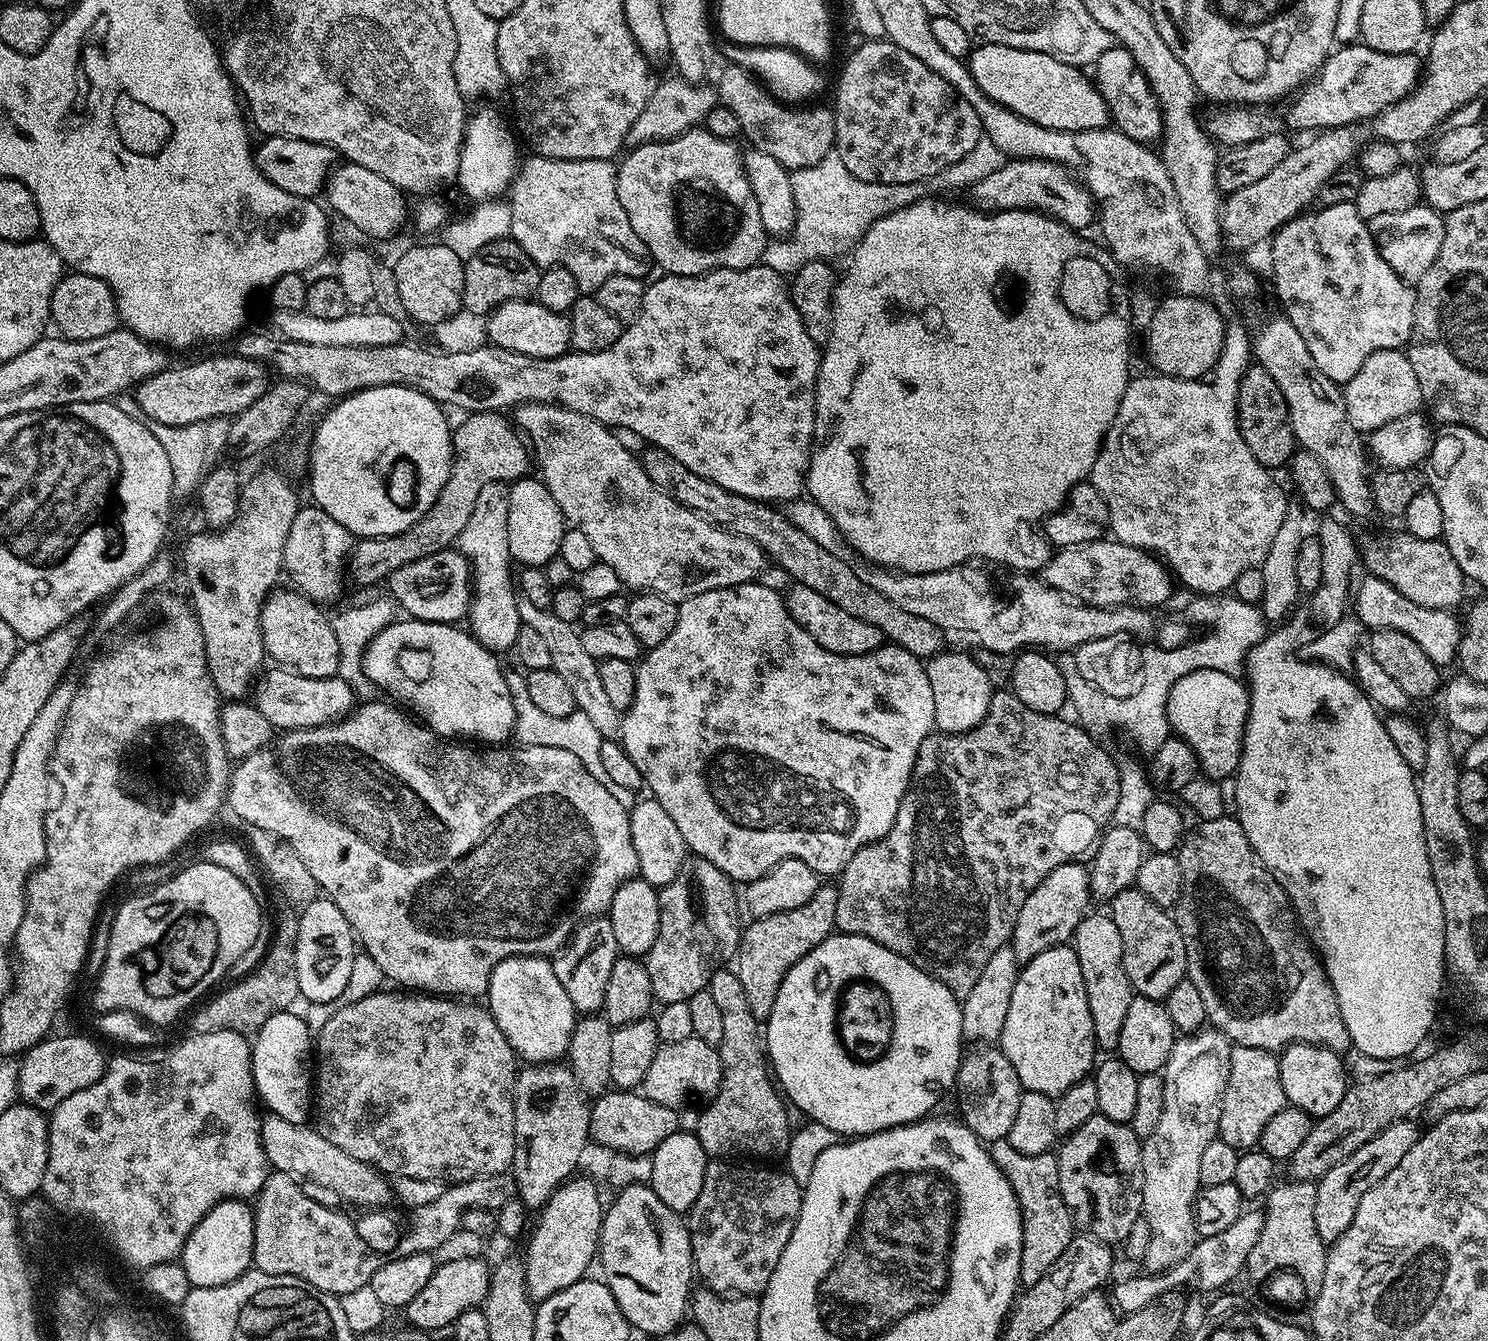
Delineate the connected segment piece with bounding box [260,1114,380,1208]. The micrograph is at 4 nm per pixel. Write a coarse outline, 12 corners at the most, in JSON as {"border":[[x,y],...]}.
{"border":[[270,1114],[260,1137],[275,1171],[374,1208],[378,1171]]}

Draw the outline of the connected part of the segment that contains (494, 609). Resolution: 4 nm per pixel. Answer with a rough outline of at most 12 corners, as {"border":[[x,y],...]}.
{"border":[[504,482],[478,490],[458,541],[468,560],[467,627],[515,649],[522,627],[506,538]]}

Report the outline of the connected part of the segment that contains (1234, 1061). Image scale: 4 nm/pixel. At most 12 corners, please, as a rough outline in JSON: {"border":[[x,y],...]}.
{"border":[[1235,1045],[1219,1139],[1255,1149],[1285,1106],[1277,1053]]}

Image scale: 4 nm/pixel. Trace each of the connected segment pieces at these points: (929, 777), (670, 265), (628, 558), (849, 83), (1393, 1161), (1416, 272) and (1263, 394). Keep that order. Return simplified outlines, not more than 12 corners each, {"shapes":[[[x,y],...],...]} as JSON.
{"shapes":[[[993,691],[918,746],[837,933],[963,998],[1120,769]],[[638,144],[618,202],[670,276],[761,263],[741,149]],[[555,402],[514,424],[565,521],[625,589],[750,584],[753,540],[644,475],[609,425]],[[865,39],[836,84],[834,150],[862,182],[916,184],[980,119],[930,66]],[[1394,1122],[1315,1181],[1325,1245],[1346,1234],[1366,1190],[1398,1166],[1422,1128]],[[1431,206],[1368,221],[1382,258],[1419,282],[1442,250],[1444,216]],[[1258,363],[1238,390],[1240,433],[1263,468],[1297,451],[1278,382]]]}

